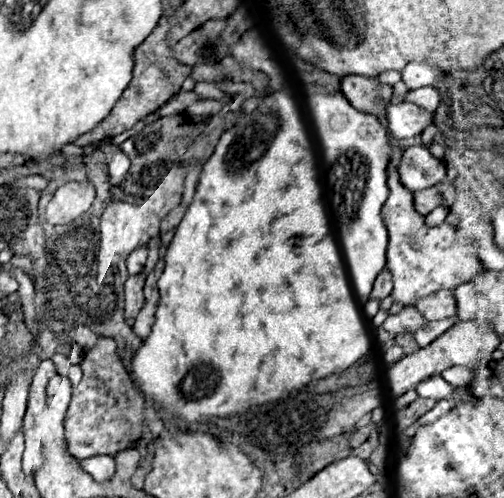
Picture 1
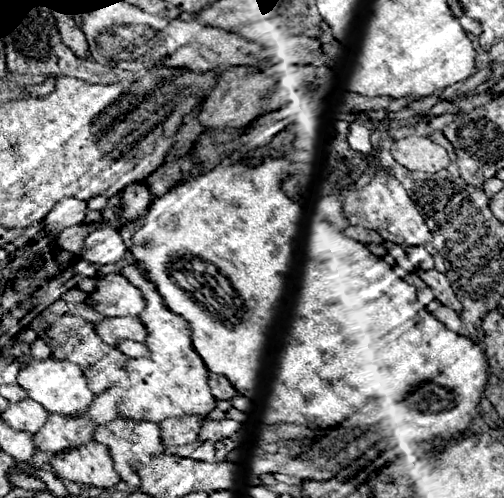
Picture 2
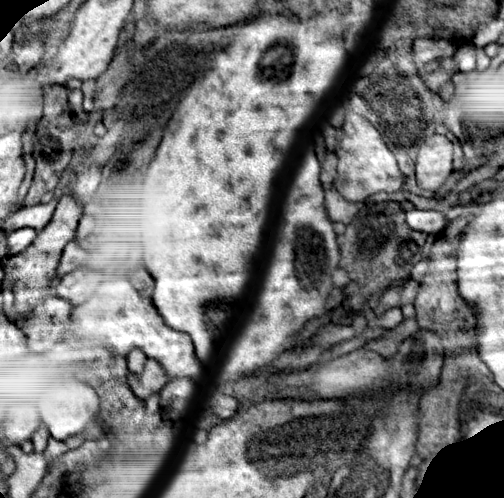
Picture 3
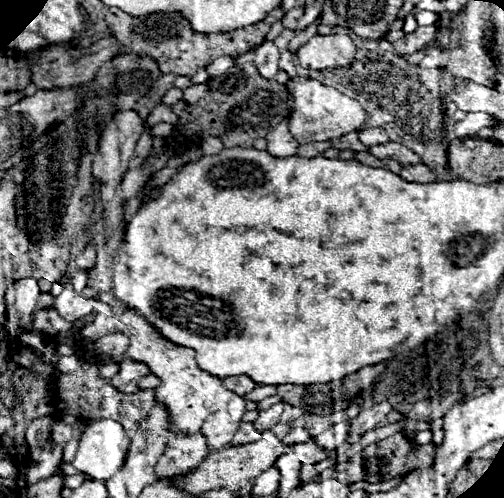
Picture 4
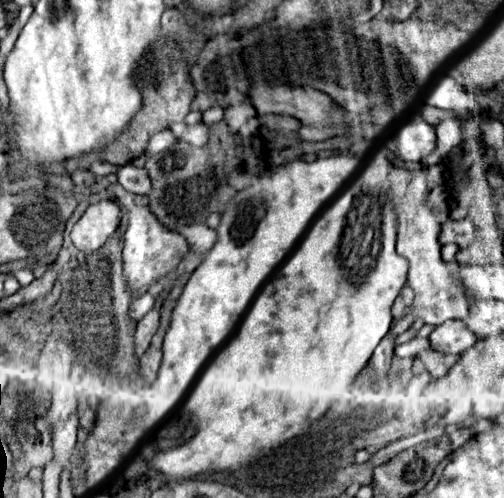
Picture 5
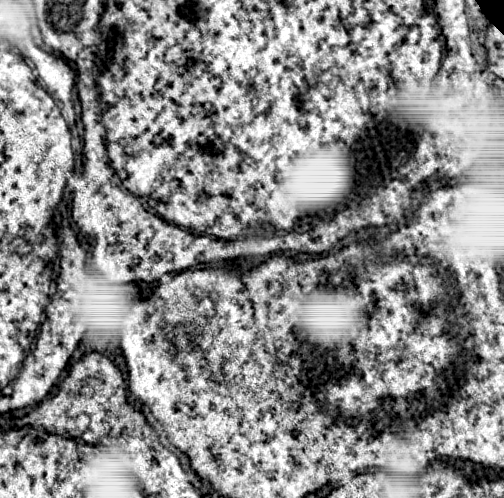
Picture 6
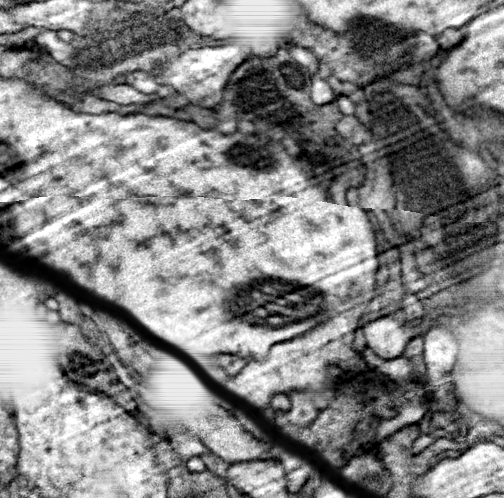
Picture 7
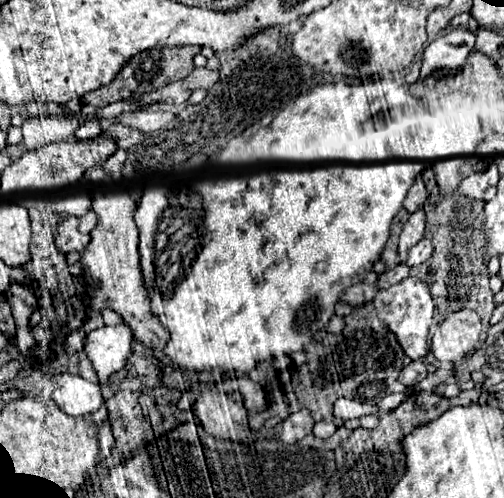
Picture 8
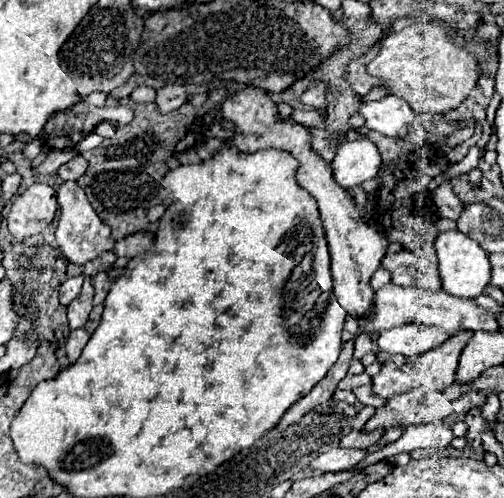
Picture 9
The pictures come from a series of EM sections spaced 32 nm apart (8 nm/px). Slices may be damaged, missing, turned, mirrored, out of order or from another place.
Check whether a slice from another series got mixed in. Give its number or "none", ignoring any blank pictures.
6

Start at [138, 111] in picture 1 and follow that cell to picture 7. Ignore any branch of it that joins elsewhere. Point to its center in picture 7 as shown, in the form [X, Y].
[368, 52]

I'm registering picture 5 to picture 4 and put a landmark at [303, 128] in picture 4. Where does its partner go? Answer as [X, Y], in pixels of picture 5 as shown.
[175, 248]

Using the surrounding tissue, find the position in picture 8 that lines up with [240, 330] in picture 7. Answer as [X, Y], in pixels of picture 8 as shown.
[161, 197]

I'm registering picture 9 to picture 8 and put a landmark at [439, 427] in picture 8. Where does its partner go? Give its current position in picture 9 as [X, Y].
[46, 113]

